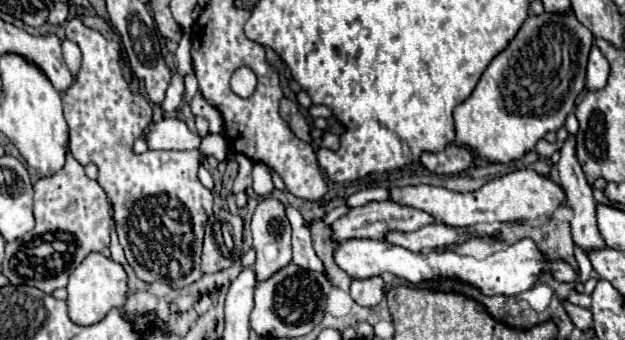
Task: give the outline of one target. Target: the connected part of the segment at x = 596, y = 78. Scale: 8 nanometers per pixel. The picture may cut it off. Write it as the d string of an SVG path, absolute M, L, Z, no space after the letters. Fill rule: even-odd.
M593 45L589 53L589 65L587 65L587 89L589 91L603 89L607 85L607 77L609 77L609 63L601 55L601 51Z

